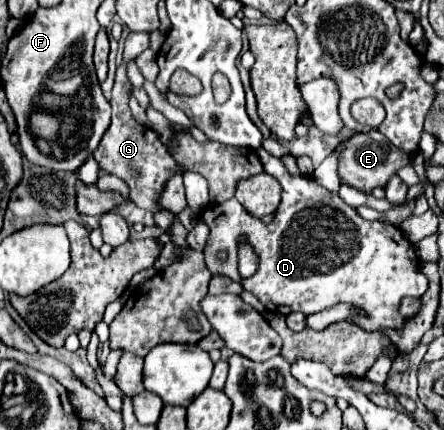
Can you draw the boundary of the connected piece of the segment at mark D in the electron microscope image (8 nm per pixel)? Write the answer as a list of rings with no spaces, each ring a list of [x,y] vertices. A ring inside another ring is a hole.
[[[262,147],[258,149],[258,157],[264,171],[282,183],[282,201],[274,213],[274,221],[264,225],[260,219],[248,217],[234,197],[212,207],[208,205],[200,215],[200,221],[210,229],[204,247],[208,271],[240,281],[272,313],[288,315],[300,311],[308,317],[336,303],[348,303],[368,313],[368,317],[348,315],[348,323],[364,331],[400,331],[404,327],[404,317],[398,311],[400,301],[404,297],[422,297],[428,289],[428,279],[418,269],[420,261],[414,245],[394,225],[364,221],[356,215],[354,207],[346,205],[336,193],[322,189],[314,179],[290,175],[284,163]],[[242,237],[246,237],[258,257],[258,269],[248,279],[242,279],[234,267]],[[222,249],[228,251],[228,261],[224,263],[216,257]]]

